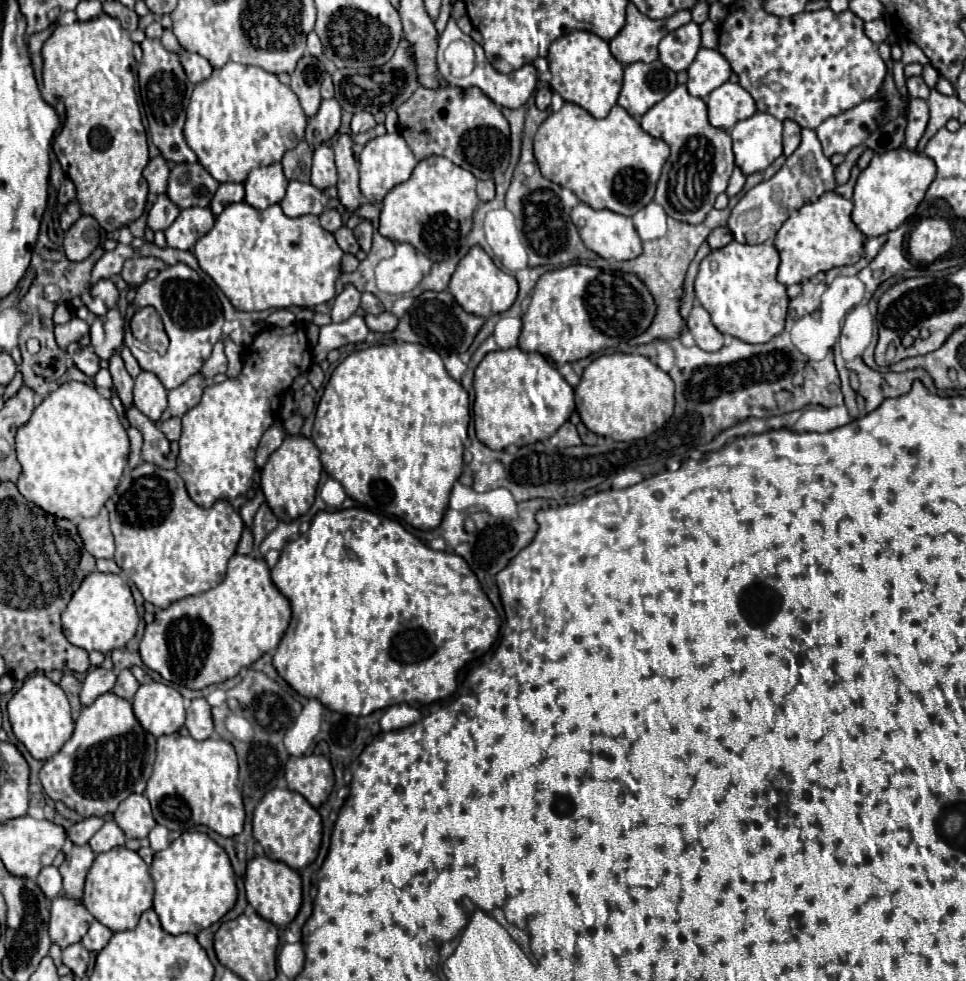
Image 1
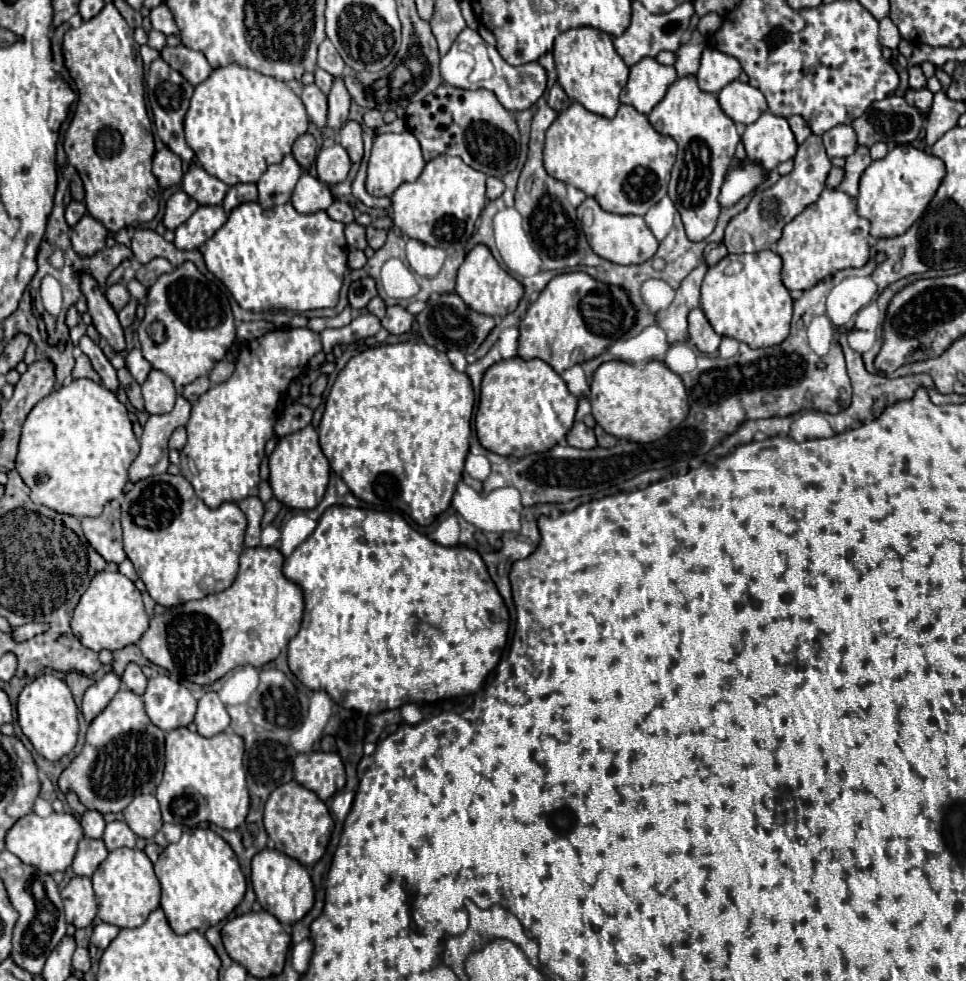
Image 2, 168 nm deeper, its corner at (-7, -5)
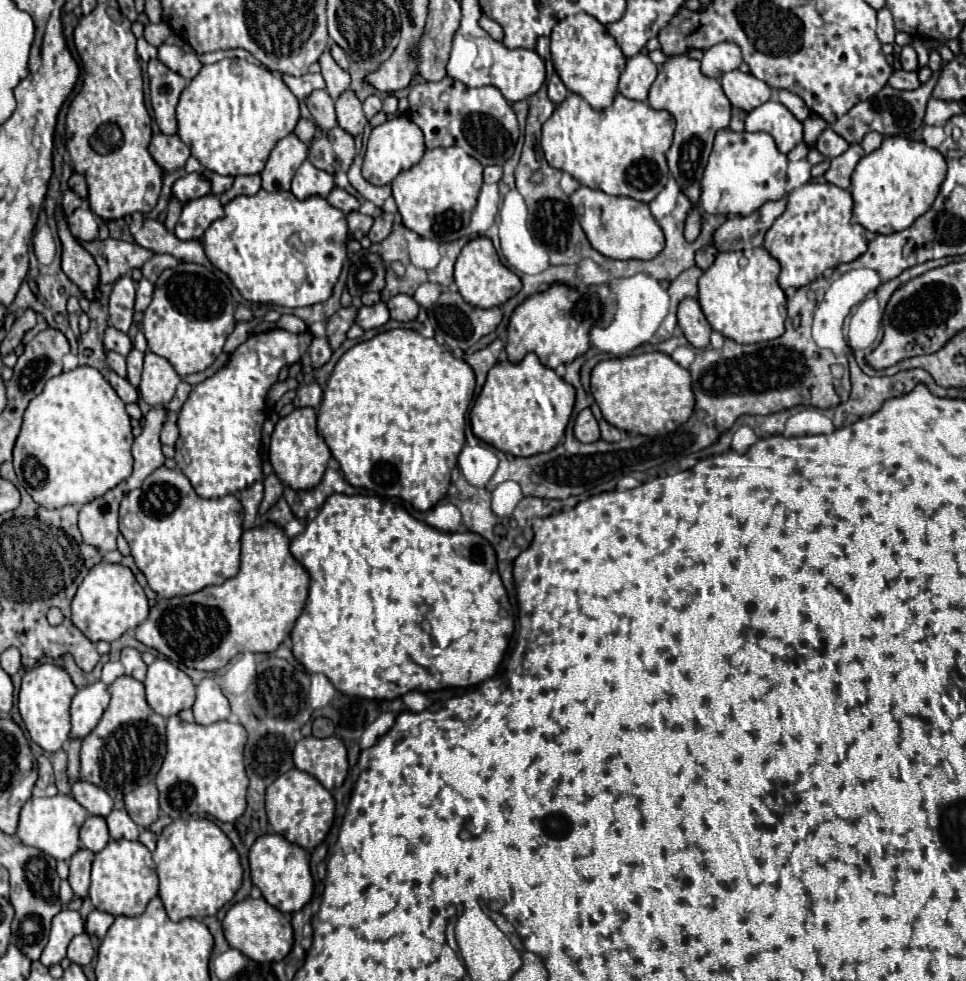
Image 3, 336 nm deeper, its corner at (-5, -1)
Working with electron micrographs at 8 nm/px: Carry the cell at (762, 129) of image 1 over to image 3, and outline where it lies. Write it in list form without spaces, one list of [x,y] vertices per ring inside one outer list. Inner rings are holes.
[[[766,101],[746,117],[746,131],[766,131],[774,137],[782,153],[792,151],[802,139],[802,121],[798,121],[780,101]]]

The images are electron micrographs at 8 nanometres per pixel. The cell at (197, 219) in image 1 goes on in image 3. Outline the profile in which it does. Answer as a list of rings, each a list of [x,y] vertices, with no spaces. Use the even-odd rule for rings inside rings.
[[[204,195],[198,199],[192,199],[184,205],[182,215],[176,223],[176,237],[182,241],[200,239],[204,231],[210,227],[212,221],[220,219],[224,215],[222,203],[216,195]]]

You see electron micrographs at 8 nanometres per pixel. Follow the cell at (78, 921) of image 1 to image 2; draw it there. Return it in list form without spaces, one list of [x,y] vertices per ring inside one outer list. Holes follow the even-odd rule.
[[[72,877],[70,883],[60,891],[64,901],[66,921],[76,929],[86,929],[96,919],[96,901],[90,877]]]

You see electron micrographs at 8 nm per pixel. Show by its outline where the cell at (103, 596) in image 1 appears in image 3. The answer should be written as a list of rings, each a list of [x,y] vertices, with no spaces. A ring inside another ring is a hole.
[[[100,561],[84,577],[72,599],[72,623],[90,639],[90,641],[114,641],[124,635],[128,629],[136,629],[148,617],[148,599],[144,589],[138,585],[134,573],[120,565]]]

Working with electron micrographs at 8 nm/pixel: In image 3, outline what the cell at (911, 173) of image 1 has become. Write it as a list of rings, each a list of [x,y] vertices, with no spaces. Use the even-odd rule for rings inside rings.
[[[884,137],[882,145],[864,155],[852,173],[852,199],[856,221],[872,233],[896,233],[908,229],[920,215],[924,215],[946,177],[946,161],[942,153],[928,147],[924,141],[910,141],[906,137]]]

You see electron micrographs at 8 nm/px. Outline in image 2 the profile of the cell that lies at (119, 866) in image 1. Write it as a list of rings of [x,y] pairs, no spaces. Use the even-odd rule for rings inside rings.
[[[122,847],[110,851],[92,875],[92,883],[98,903],[98,919],[120,929],[140,927],[148,919],[148,915],[160,907],[160,883],[154,875],[150,859],[140,849]]]

